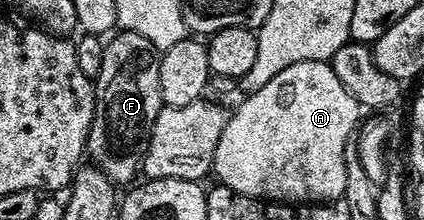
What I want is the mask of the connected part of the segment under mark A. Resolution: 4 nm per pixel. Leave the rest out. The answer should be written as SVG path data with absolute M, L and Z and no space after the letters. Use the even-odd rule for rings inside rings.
M311 60L310 62L294 62L294 66L286 66L282 74L274 74L266 86L257 92L249 92L243 97L245 100L228 117L226 126L222 130L222 138L218 138L218 150L214 150L212 172L219 183L225 188L234 190L243 196L253 196L256 200L267 200L277 204L327 204L335 202L344 195L346 190L346 142L353 139L358 125L362 120L362 109L358 101L338 82L338 74L334 74L331 63L326 60Z

